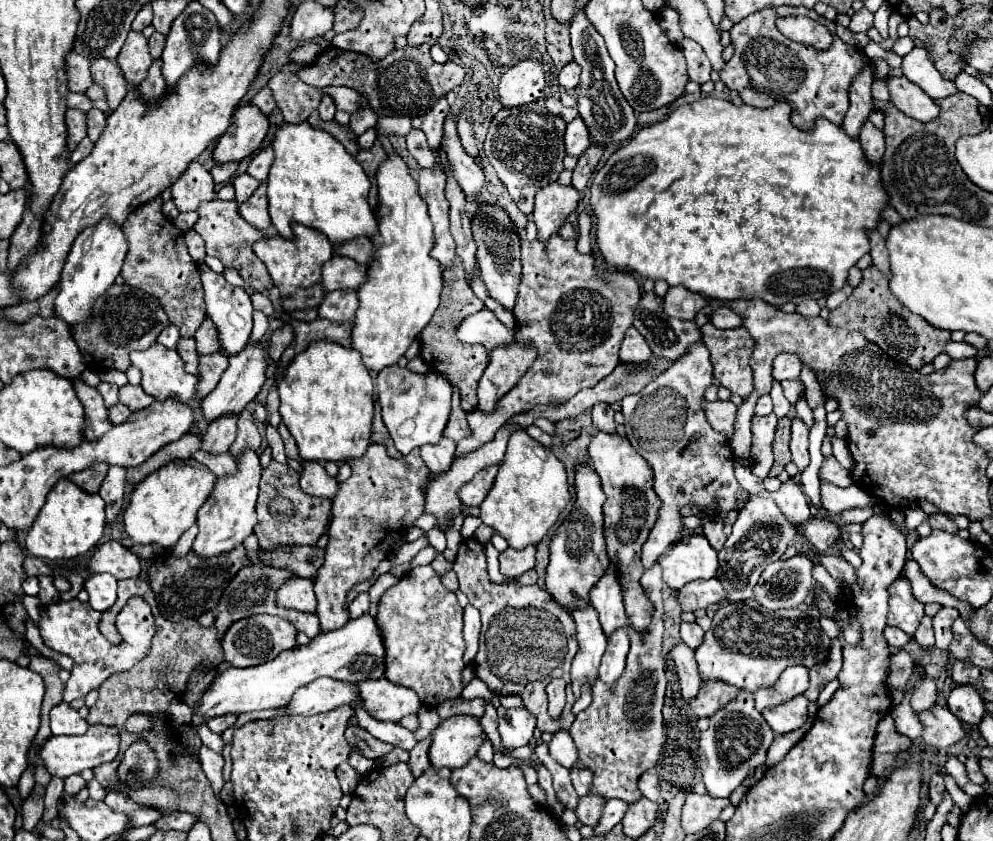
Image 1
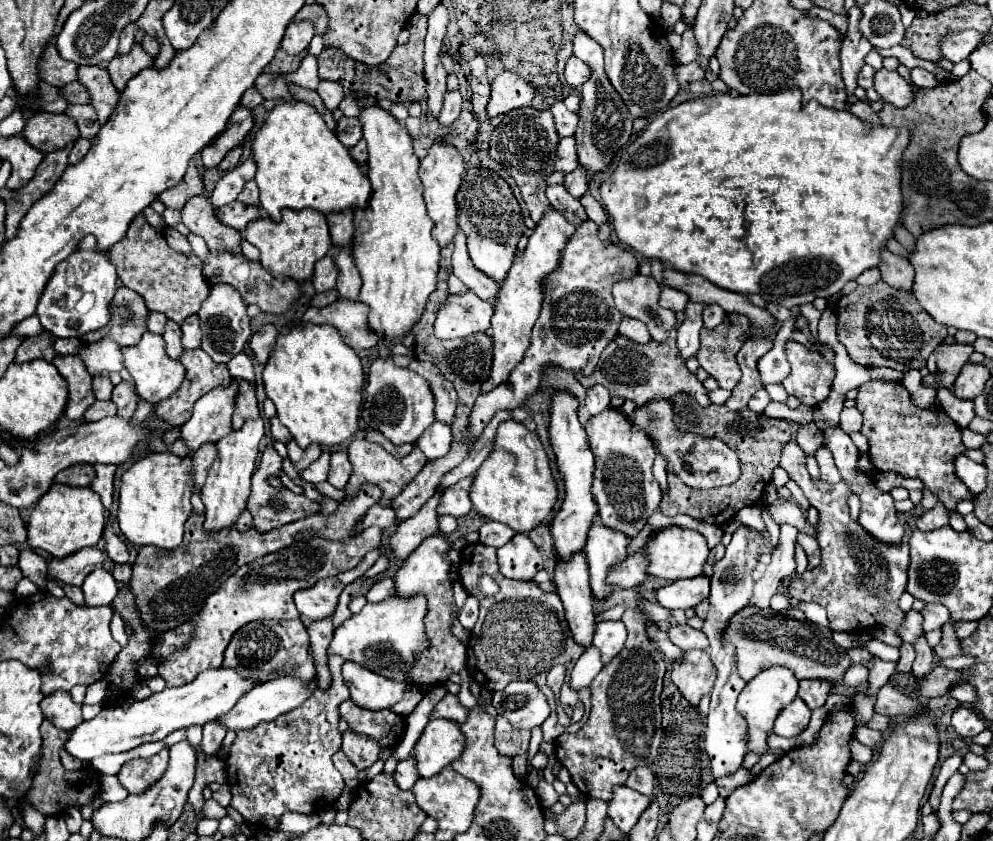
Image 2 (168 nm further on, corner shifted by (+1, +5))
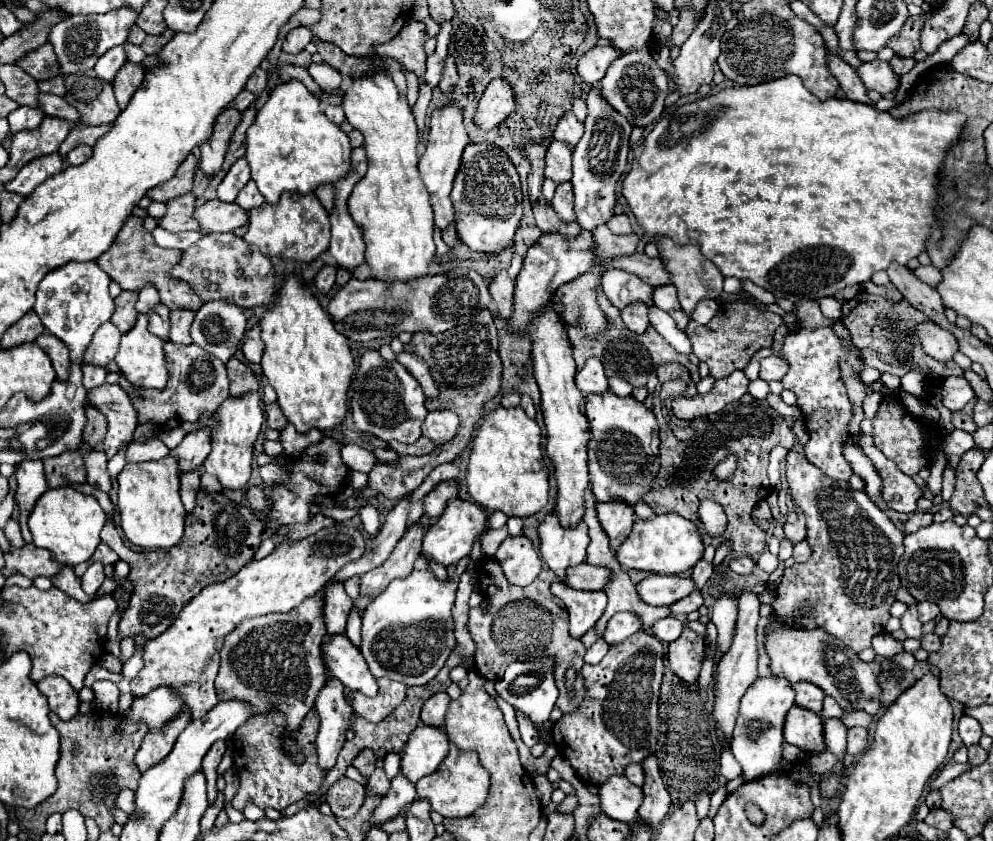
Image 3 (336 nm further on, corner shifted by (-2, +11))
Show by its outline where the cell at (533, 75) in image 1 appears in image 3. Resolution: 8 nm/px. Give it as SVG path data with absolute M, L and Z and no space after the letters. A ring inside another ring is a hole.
M498 77L486 87L486 91L478 103L474 121L480 129L490 131L496 125L500 125L516 109L516 105L518 103L516 103L516 95L514 95L512 87L508 85L506 79Z

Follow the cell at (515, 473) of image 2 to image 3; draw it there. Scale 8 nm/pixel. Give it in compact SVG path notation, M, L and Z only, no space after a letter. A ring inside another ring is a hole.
M516 407L516 409L494 409L484 423L480 425L474 441L472 441L472 451L470 451L470 461L468 461L468 473L466 473L466 485L468 493L484 509L490 511L502 511L508 517L528 517L538 511L542 511L548 503L548 467L542 455L542 445L540 445L540 427L536 425L534 419L526 417L526 413Z

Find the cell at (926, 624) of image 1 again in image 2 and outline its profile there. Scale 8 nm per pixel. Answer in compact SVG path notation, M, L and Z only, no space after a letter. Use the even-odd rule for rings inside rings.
M917 611L905 613L903 623L901 623L901 627L897 629L897 635L899 635L903 641L911 643L911 641L917 639L919 633L923 633L923 629L921 629L921 615L919 615Z

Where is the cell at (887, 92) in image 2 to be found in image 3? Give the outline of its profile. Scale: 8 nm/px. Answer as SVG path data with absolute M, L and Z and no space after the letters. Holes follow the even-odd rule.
M876 59L870 63L862 63L858 69L858 75L862 79L862 83L866 85L866 89L874 89L880 95L890 95L898 89L898 75L894 73L894 69Z

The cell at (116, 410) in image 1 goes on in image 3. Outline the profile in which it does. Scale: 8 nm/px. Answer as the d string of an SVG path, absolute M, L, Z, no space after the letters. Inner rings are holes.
M86 405L86 427L82 439L90 445L96 447L106 435L106 417L92 405Z

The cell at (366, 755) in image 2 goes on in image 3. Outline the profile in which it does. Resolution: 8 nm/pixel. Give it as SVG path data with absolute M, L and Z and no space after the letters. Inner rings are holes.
M362 749L362 753L356 755L356 759L352 761L352 765L362 773L362 775L370 775L374 769L376 769L376 755L372 749Z

